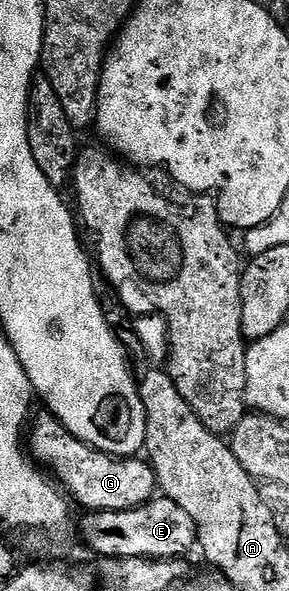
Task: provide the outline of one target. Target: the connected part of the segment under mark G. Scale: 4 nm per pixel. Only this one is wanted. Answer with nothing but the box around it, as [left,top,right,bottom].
[27,412,158,512]

